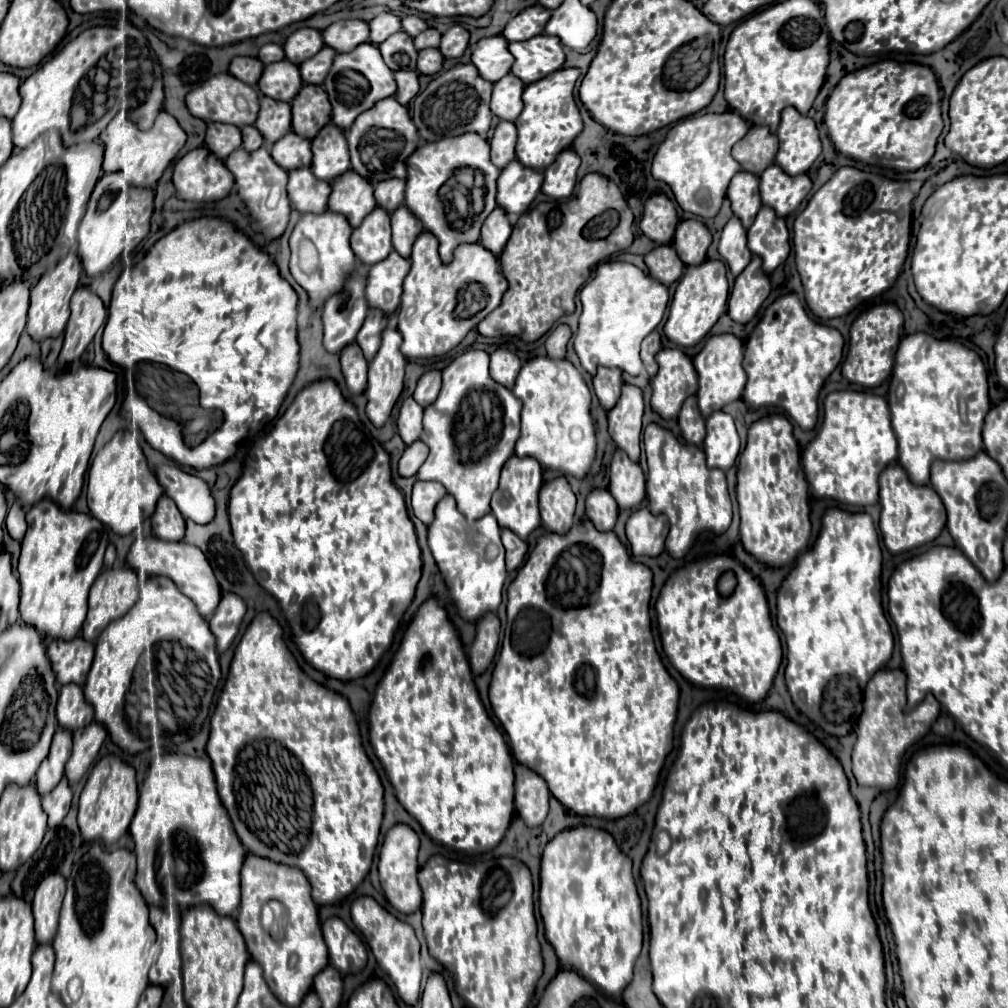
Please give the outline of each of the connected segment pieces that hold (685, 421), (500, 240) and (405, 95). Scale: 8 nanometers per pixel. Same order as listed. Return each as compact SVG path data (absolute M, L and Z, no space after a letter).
M688 395L682 403L682 409L678 413L678 423L682 429L682 435L688 443L700 445L704 441L704 417L700 415L700 409L696 405L696 397Z
M496 205L492 213L486 217L486 221L482 223L482 229L480 229L482 245L490 249L494 255L500 255L510 237L510 231L512 231L512 225L508 221L504 207Z
M398 69L396 71L396 99L402 105L408 105L408 101L418 93L418 73L414 69Z

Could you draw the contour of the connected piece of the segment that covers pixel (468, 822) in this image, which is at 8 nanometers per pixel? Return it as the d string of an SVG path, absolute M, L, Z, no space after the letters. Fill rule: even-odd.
M436 595L428 597L418 607L418 611L414 613L412 621L408 623L408 627L404 631L404 637L400 641L400 647L398 647L388 671L384 673L384 677L380 679L380 683L376 687L376 693L374 693L374 699L372 699L372 705L370 705L370 713L368 713L368 723L370 723L370 743L374 747L376 757L384 765L384 771L386 771L390 783L394 785L398 801L402 803L402 807L414 819L418 819L418 823L422 825L424 833L432 841L448 845L448 847L452 847L456 851L466 851L466 853L482 853L482 851L494 849L500 843L500 839L504 837L504 833L506 833L506 829L508 829L508 825L510 825L510 821L514 817L514 813L512 813L514 811L514 759L510 755L510 749L506 745L506 739L504 739L502 731L488 717L488 713L486 713L486 709L484 709L484 705L480 701L470 663L468 663L468 659L466 659L464 651L462 651L462 643L460 643L460 635L456 631L456 625L452 623L446 607L438 601Z

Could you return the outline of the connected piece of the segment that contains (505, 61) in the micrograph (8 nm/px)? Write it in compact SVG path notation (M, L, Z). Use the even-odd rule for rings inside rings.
M500 35L484 37L476 43L472 51L472 63L480 71L480 75L488 81L498 81L504 73L510 71L512 55L508 51L508 41Z

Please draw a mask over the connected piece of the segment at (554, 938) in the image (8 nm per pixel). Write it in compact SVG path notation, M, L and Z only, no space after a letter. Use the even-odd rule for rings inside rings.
M578 825L554 835L542 853L540 861L540 915L546 927L546 939L556 949L560 963L578 971L592 985L614 997L624 991L632 979L634 961L642 949L640 897L632 877L632 861L614 843L606 829Z

